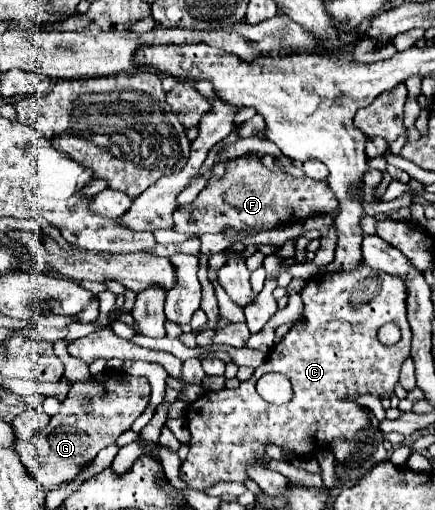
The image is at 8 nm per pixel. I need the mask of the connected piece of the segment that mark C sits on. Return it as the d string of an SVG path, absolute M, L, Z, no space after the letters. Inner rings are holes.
M354 269L350 273L318 273L314 275L304 291L304 317L292 325L288 335L270 351L268 359L254 371L254 375L240 383L238 389L222 389L222 391L208 391L200 399L188 404L185 419L191 434L190 455L182 463L180 479L196 491L204 491L214 483L220 481L238 481L244 483L248 479L246 467L248 463L264 467L254 455L264 453L266 443L274 443L280 449L288 449L296 455L310 455L314 447L330 447L330 443L338 437L354 437L356 431L370 425L368 413L356 405L342 401L344 395L392 395L394 385L398 383L398 373L402 361L410 355L410 339L412 331L406 321L406 285L402 277L390 277L380 269ZM384 323L396 323L402 329L402 339L386 347L378 341L378 329ZM278 371L286 375L294 389L294 399L286 405L272 405L256 393L256 381L268 373Z

